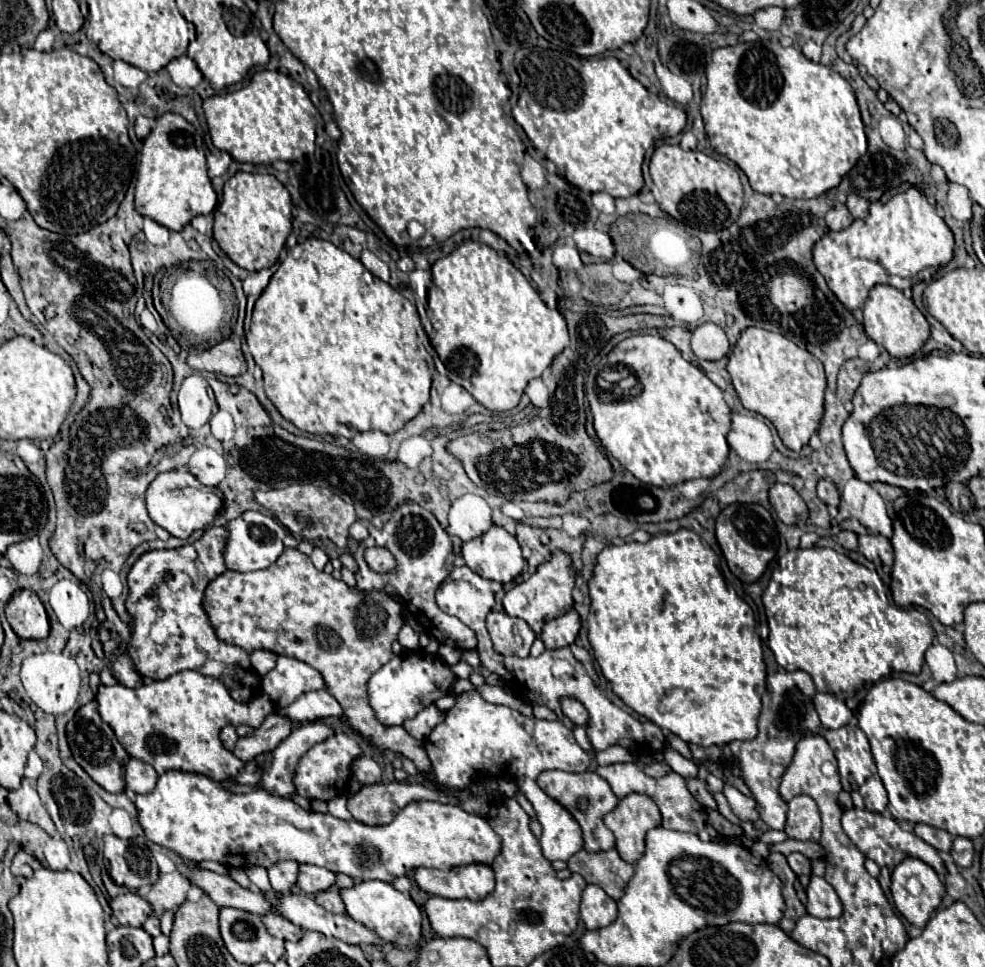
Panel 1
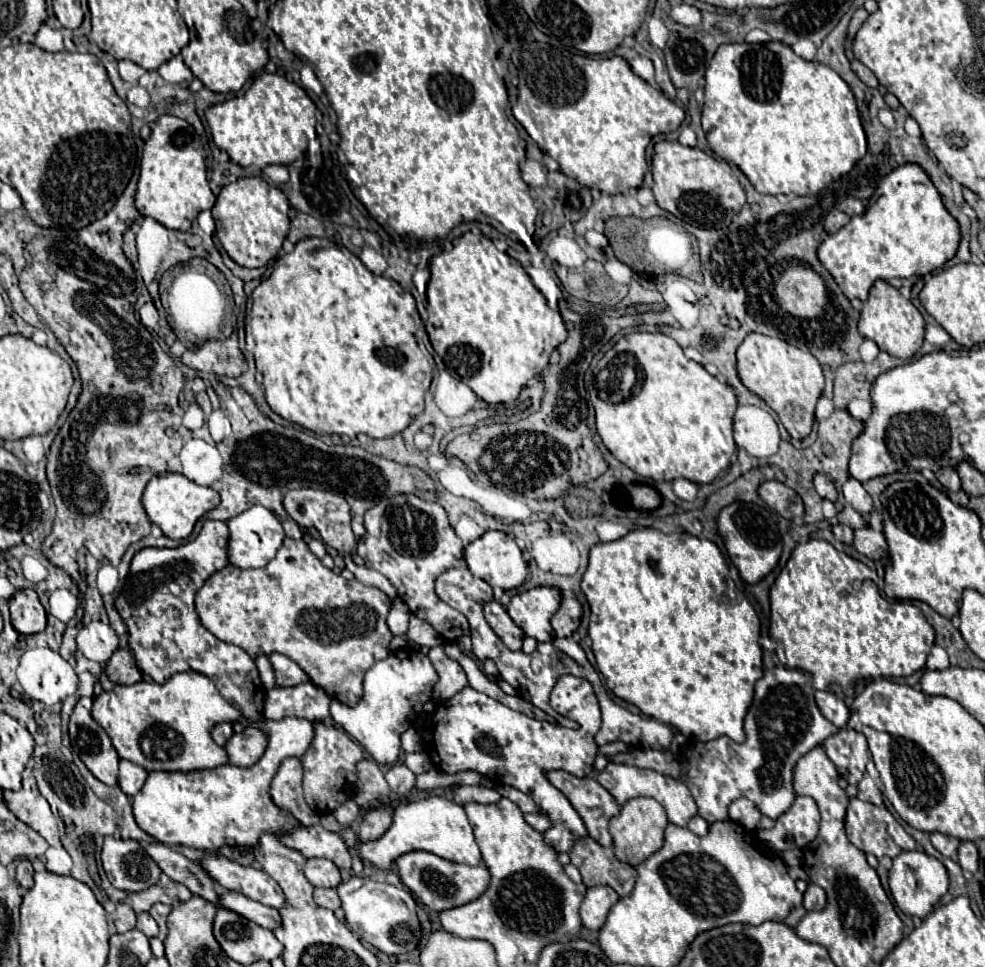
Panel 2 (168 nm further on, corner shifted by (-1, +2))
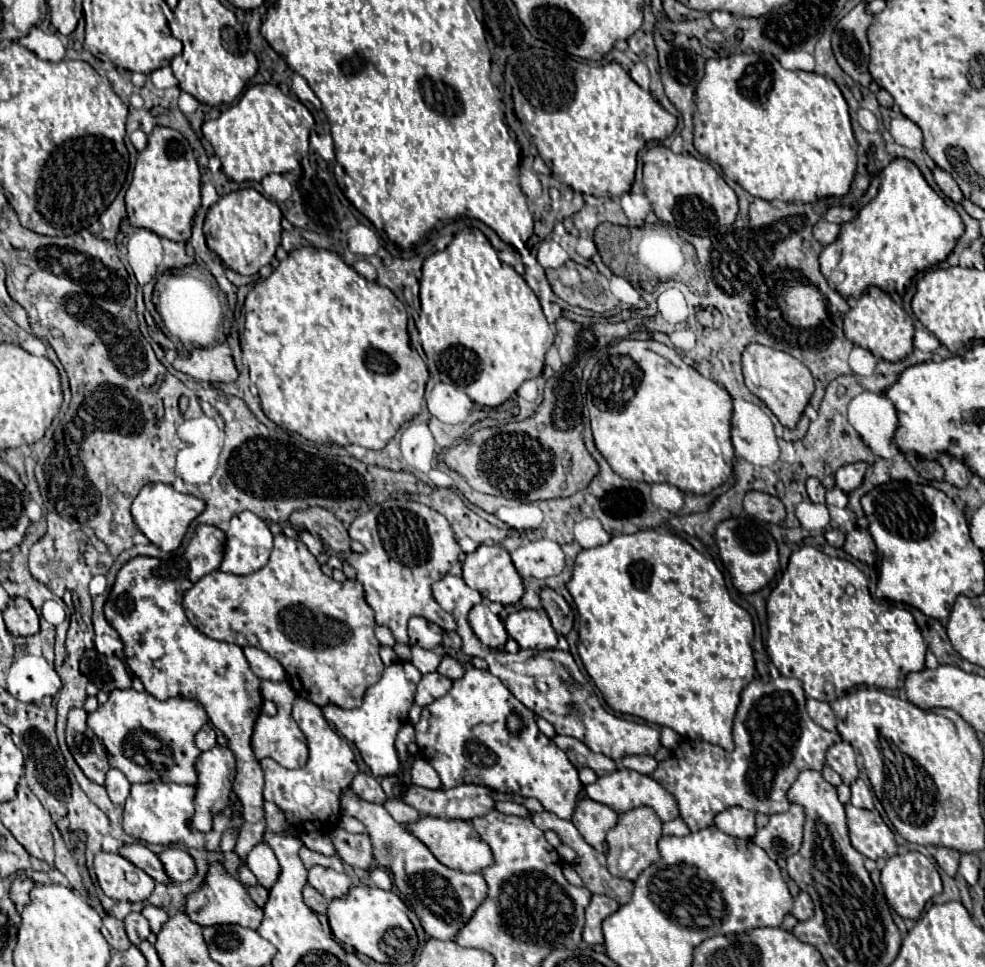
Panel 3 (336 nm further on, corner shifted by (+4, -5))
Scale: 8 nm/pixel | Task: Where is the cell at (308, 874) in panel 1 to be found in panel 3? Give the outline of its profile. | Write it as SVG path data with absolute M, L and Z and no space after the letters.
M312 866L308 870L308 884L312 884L328 900L340 898L350 890L350 878L346 874L324 866Z

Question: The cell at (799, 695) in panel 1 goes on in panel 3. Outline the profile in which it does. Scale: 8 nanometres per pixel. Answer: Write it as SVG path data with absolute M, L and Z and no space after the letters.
M784 676L756 678L744 688L738 714L734 718L734 744L736 744L734 750L728 752L702 740L684 740L668 760L658 764L658 768L652 772L652 778L656 776L656 782L660 782L678 800L682 820L690 826L692 832L698 832L702 828L712 826L714 818L730 806L742 806L746 810L760 812L766 816L786 812L790 808L786 792L794 784L798 772L806 768L822 770L826 750L838 740L840 740L838 732L824 730L808 716L806 696L800 680Z

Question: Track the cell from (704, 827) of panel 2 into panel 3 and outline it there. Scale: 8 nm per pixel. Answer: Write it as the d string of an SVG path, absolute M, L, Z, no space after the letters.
M676 818L676 820L670 820L662 826L662 832L664 834L672 834L672 836L688 836L690 834L690 828L688 824L684 824L684 820Z

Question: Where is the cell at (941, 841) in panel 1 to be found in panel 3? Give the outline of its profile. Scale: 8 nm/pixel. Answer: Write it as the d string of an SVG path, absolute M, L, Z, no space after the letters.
M936 848L936 854L934 854L938 866L948 874L948 876L956 876L956 870L958 870L958 860L960 860L960 852L958 850L952 850L952 848Z

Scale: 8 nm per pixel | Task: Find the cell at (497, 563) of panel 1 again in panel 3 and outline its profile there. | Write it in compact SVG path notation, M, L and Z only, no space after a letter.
M480 544L472 554L466 554L466 560L462 564L462 570L464 570L464 582L478 590L484 598L492 600L492 602L500 602L504 606L508 604L518 604L522 594L524 594L524 584L522 584L522 578L520 574L516 572L512 560L510 560L510 554L504 546L486 546L486 544Z

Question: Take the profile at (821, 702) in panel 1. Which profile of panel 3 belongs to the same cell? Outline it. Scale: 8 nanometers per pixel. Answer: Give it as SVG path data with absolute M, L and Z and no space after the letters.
M808 700L806 702L806 710L810 714L810 718L820 724L822 728L826 730L836 730L836 716L834 716L834 710L830 708L828 702L822 702L822 700Z

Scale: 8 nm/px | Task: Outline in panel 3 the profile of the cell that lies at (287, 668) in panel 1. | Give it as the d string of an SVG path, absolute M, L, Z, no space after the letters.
M246 646L244 656L246 656L252 672L260 680L272 680L272 682L286 680L286 672L284 672L282 664L278 660L274 660L272 656L268 656L266 652L262 652L262 650L254 648L254 646Z

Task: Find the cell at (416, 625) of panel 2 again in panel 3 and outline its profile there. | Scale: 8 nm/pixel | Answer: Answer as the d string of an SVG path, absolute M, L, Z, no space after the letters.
M410 618L408 622L408 636L410 646L418 646L424 650L434 650L442 642L444 630L424 618Z

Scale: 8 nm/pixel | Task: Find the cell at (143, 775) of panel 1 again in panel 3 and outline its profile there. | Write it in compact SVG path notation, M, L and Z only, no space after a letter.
M112 768L112 770L108 772L108 776L106 776L106 784L104 784L104 786L106 786L106 790L108 790L110 800L112 800L114 804L118 804L118 806L124 806L128 794L130 794L130 786L132 786L132 784L128 782L128 778L124 776L124 772Z

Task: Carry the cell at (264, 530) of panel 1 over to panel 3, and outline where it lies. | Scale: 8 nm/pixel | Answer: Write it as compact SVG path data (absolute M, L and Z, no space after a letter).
M236 514L226 530L226 554L220 570L242 576L260 570L270 558L272 540L268 524L256 514Z

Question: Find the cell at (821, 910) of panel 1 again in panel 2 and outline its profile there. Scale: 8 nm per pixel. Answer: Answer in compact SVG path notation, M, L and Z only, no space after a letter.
M809 885L807 891L803 893L803 907L807 911L821 911L825 907L825 891L817 885Z

